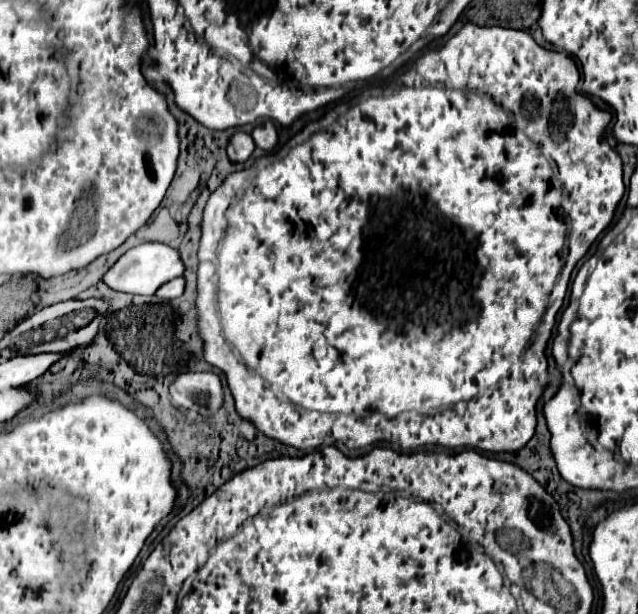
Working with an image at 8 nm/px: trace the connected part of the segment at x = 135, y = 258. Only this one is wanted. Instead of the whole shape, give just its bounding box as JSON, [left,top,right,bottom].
[103,242,185,296]

